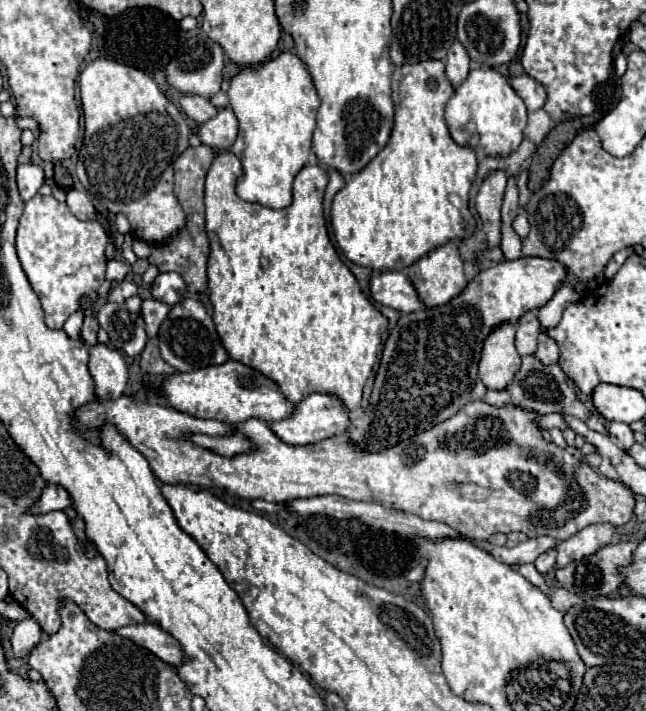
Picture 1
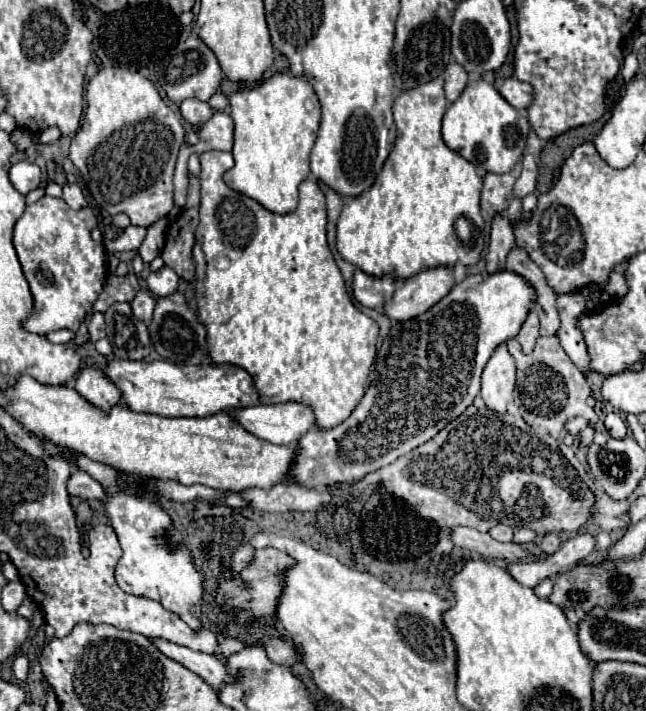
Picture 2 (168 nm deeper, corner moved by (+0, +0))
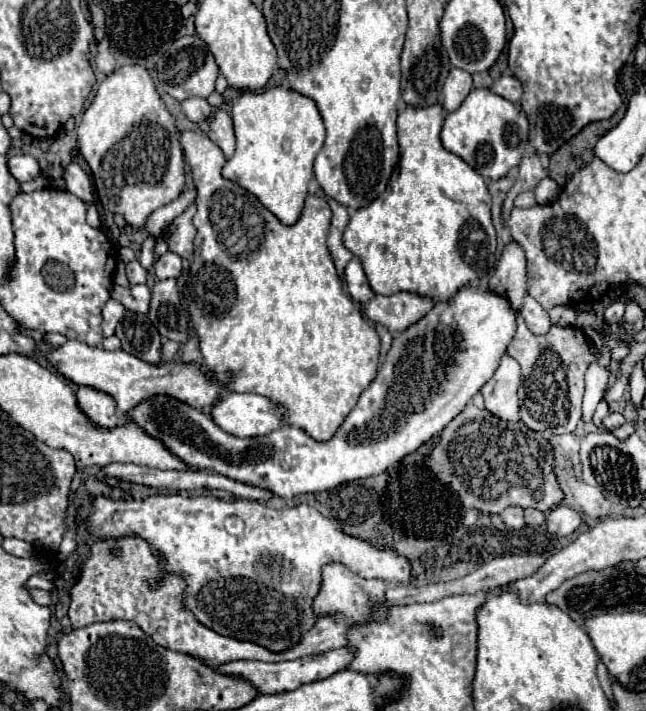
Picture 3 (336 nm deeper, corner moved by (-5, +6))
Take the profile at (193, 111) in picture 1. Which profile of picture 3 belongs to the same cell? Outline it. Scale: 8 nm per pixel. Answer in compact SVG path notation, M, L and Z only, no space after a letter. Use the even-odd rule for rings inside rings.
M188 98L182 102L182 112L192 120L192 122L202 122L202 120L208 120L214 112L214 108L204 100L204 98Z

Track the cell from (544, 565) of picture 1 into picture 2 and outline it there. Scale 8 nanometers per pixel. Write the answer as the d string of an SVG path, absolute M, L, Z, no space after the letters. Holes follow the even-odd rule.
M549 532L541 538L541 550L545 554L553 554L559 546L561 546L561 534L557 534L557 532Z

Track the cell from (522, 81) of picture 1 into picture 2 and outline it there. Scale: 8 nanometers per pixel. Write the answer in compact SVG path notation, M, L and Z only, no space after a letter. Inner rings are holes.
M507 78L501 86L499 86L499 94L515 108L515 110L525 110L531 104L533 98L533 90L529 84L519 82L517 78Z

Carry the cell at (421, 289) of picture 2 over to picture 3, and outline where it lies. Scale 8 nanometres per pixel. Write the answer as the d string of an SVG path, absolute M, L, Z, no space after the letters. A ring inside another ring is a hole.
M396 292L390 296L374 296L374 300L366 304L366 316L384 324L390 332L402 332L416 320L424 318L432 306L434 300L430 296L416 292Z

